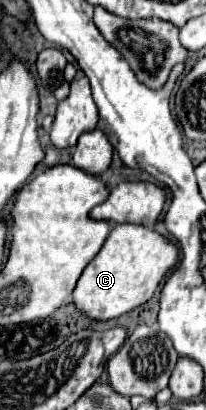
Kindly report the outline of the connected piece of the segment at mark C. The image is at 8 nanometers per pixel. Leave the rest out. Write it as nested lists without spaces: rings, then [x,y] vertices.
[[[116,224],[100,252],[82,272],[72,294],[72,302],[94,320],[118,318],[148,302],[178,260],[178,246],[156,230],[138,228],[138,224]]]

